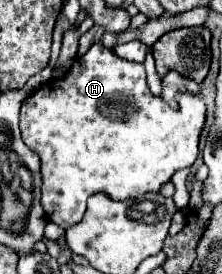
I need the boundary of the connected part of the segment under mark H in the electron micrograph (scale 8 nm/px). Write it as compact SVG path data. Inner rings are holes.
M96 41L82 57L74 59L72 73L44 83L20 109L20 129L24 143L38 153L42 161L42 207L48 221L68 229L76 225L86 211L86 199L94 193L106 193L114 201L140 199L144 193L158 193L172 175L190 167L198 157L198 137L204 127L206 105L200 95L180 93L180 109L162 109L162 99L150 95L142 63L120 59L112 49Z

